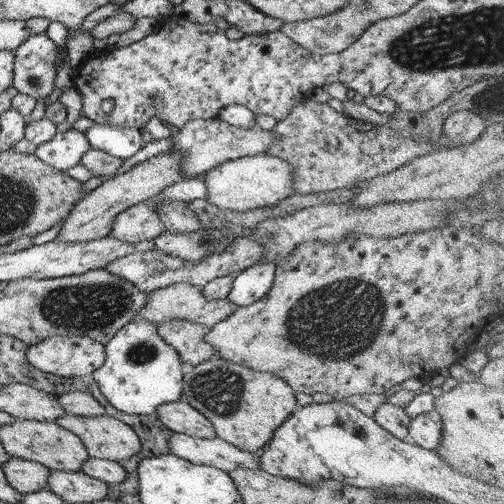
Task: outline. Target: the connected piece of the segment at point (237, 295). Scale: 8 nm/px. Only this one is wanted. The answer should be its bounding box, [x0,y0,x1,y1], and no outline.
[228,263,275,307]

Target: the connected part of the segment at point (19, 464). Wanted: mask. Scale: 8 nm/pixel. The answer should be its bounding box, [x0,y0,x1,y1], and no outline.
[3,457,51,495]

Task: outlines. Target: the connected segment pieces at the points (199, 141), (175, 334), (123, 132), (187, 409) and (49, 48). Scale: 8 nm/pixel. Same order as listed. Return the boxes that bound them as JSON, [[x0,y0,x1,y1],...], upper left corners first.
[[171,118,279,178],[158,319,216,368],[85,124,146,160],[157,400,217,439],[13,33,58,100]]

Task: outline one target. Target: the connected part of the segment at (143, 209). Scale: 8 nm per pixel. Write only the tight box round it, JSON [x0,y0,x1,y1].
[110,195,176,244]

